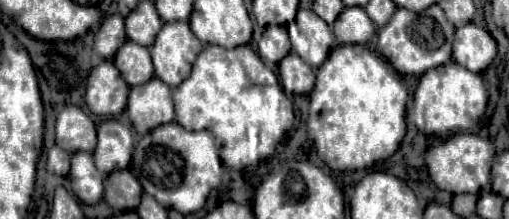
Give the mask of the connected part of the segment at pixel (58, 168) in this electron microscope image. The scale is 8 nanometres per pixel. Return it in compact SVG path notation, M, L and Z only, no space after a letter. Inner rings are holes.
M51 147L47 155L47 171L53 175L67 175L69 173L69 159L71 155L61 147Z

